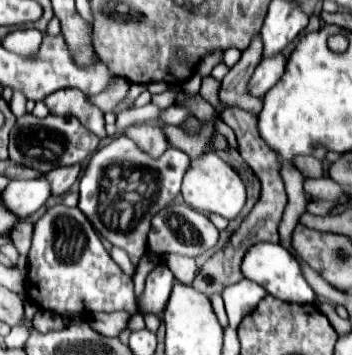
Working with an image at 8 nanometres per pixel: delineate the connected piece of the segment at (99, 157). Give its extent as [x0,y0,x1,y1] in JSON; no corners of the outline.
[79,136,189,266]

